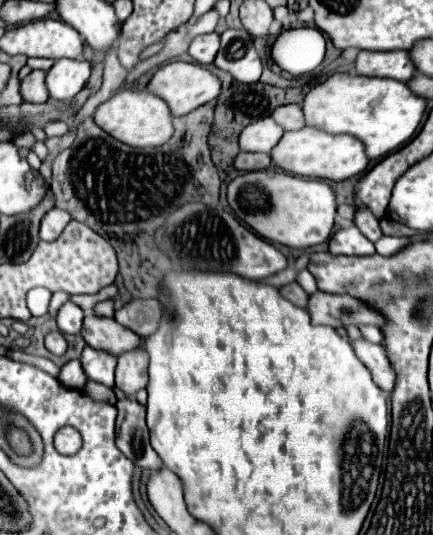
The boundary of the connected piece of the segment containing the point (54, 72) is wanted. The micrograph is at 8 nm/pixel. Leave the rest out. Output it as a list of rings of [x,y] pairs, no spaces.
[[[56,60],[46,76],[50,98],[72,100],[86,86],[90,68],[86,60]]]

